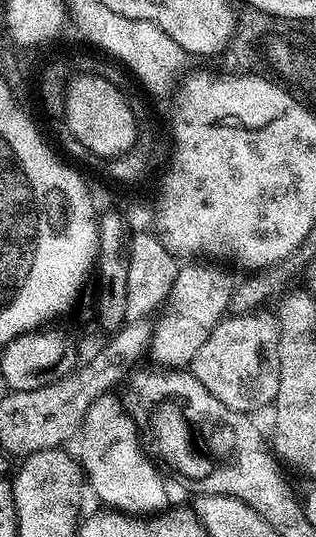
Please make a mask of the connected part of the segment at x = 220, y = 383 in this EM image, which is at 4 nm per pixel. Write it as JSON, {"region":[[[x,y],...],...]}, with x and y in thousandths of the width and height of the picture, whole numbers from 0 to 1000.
{"region":[[[801,579],[778,585],[753,585],[747,588],[712,588],[709,596],[693,598],[677,609],[677,616],[665,624],[665,631],[652,631],[652,639],[639,639],[639,646],[627,654],[627,661],[614,661],[601,682],[601,693],[620,700],[627,713],[639,713],[652,721],[652,728],[665,728],[665,736],[677,736],[677,743],[703,743],[703,750],[715,750],[715,758],[728,758],[756,769],[782,769],[810,773],[820,762],[835,762],[870,749],[880,736],[880,706],[886,704],[886,594],[870,581],[829,583],[835,579]]]}

